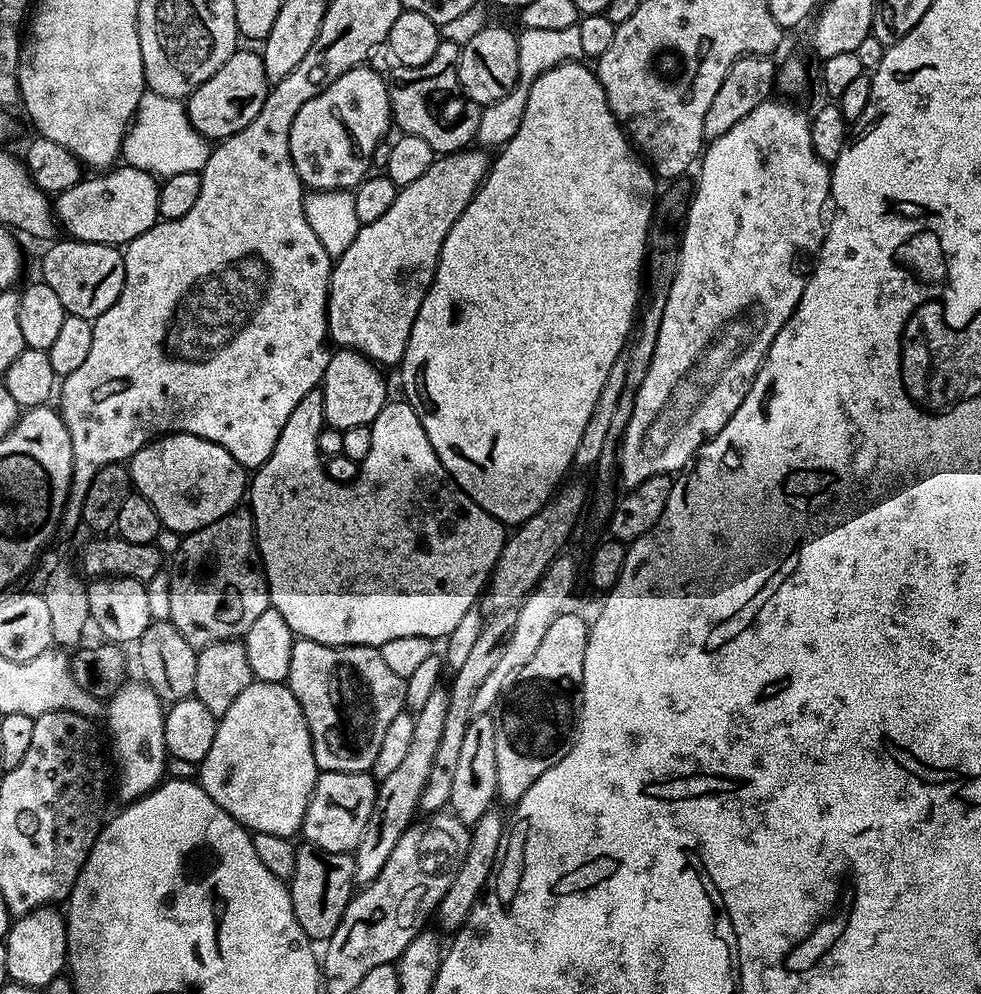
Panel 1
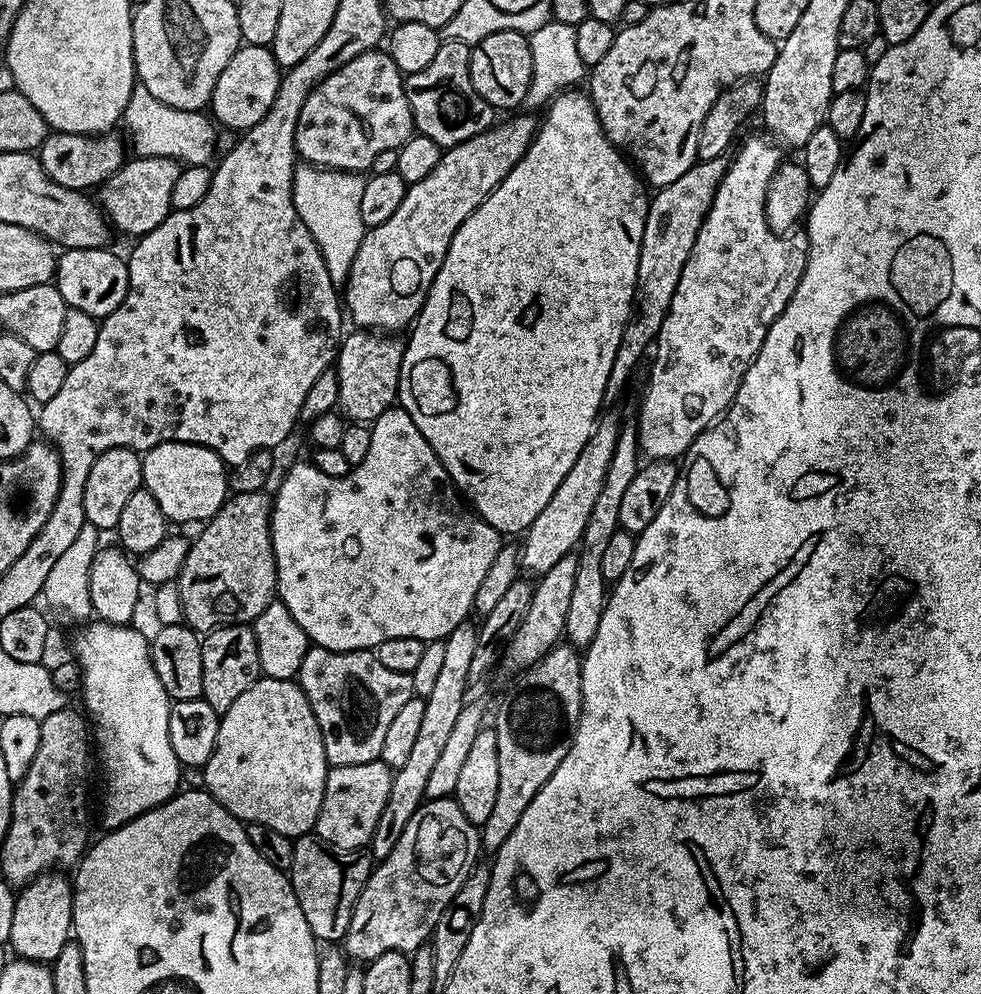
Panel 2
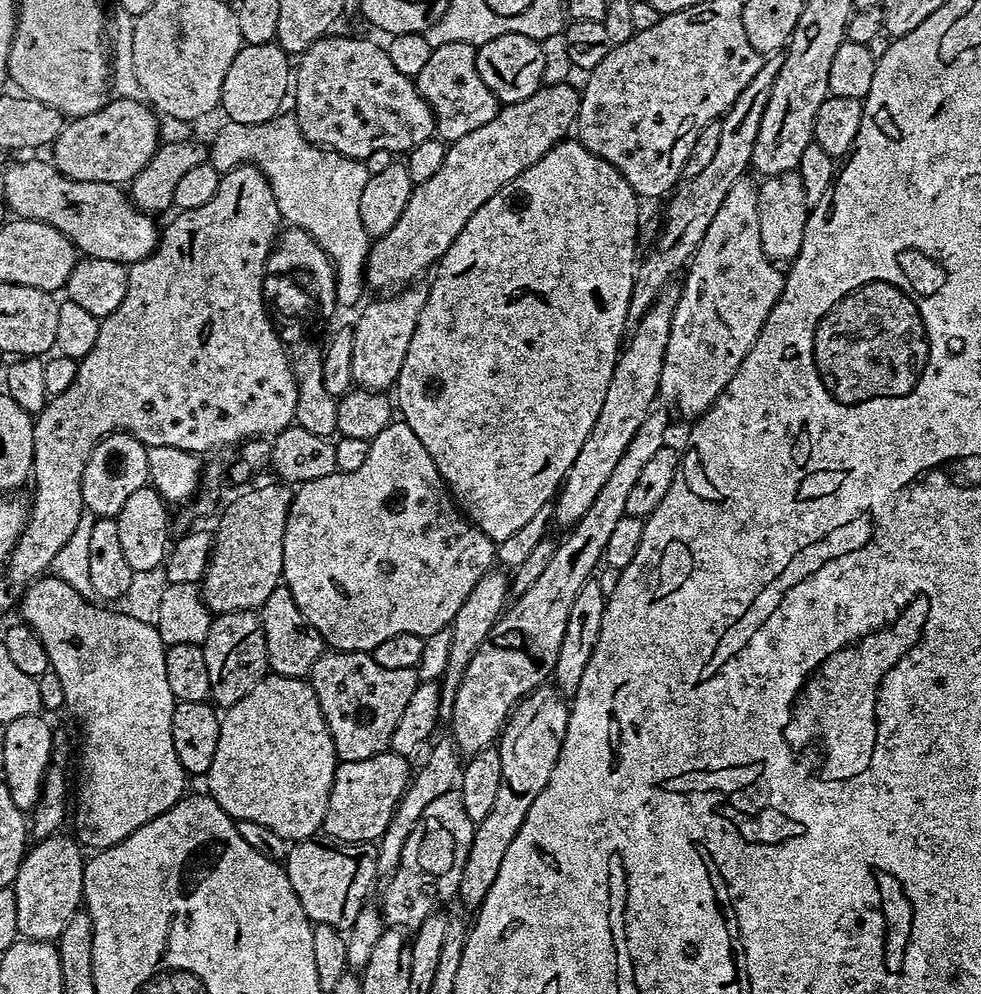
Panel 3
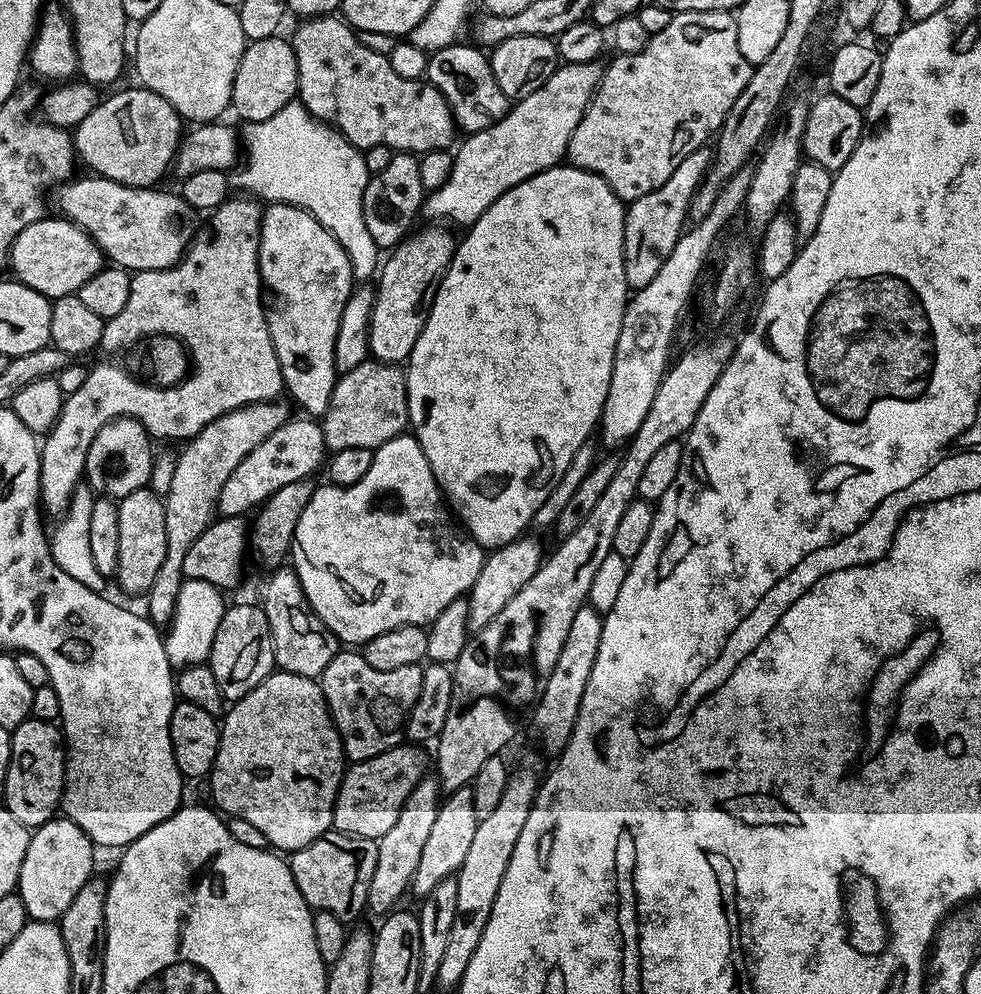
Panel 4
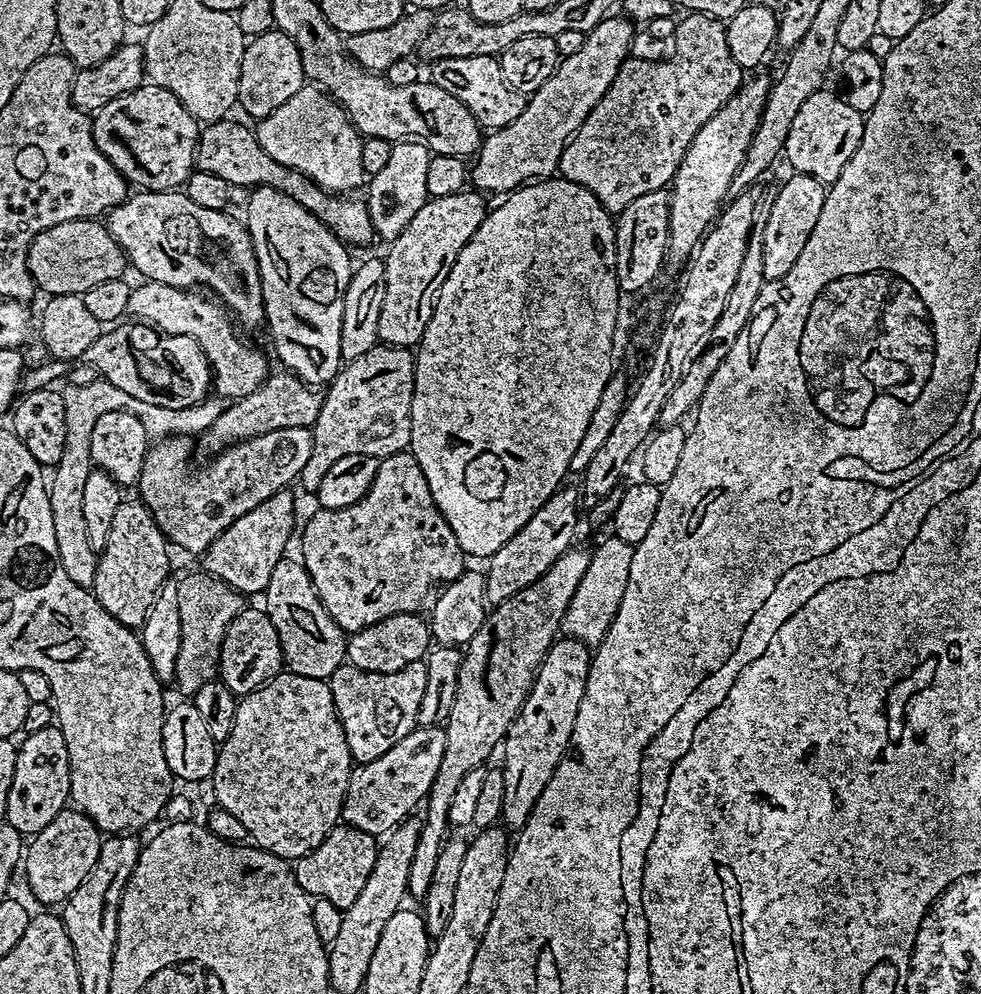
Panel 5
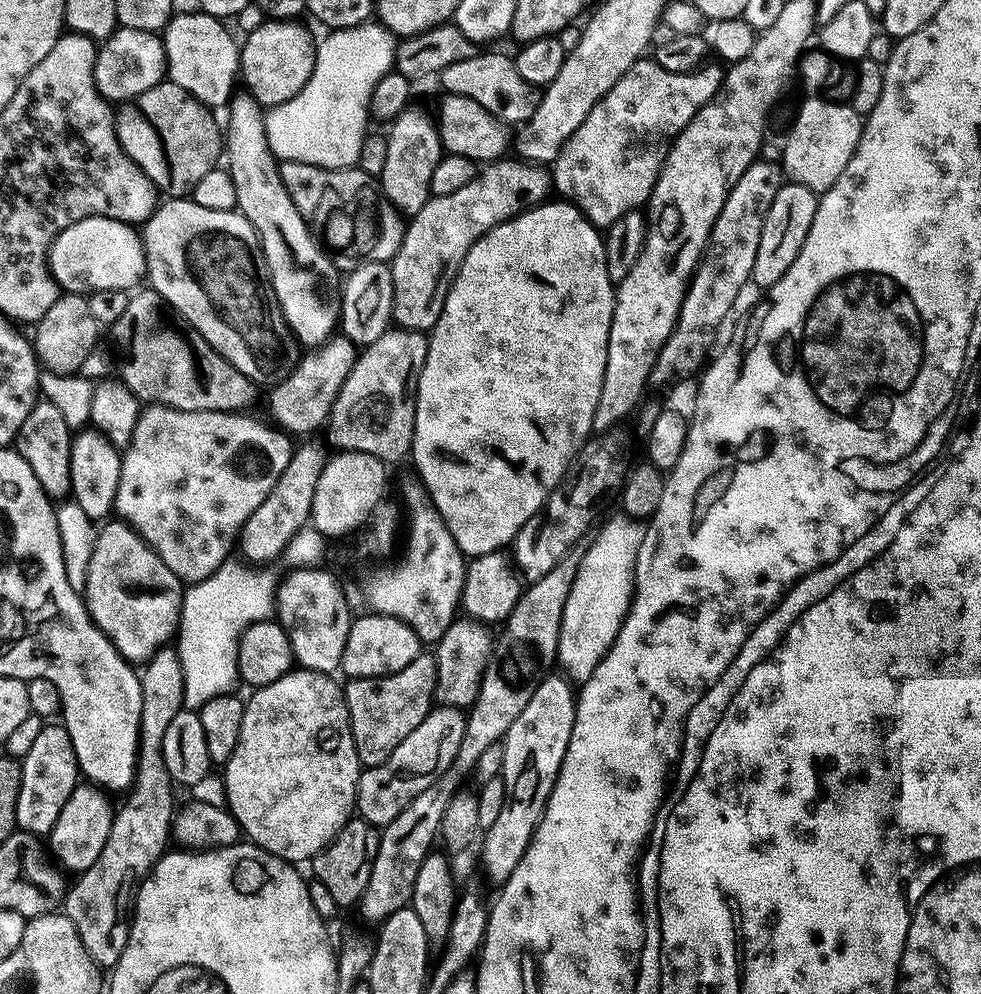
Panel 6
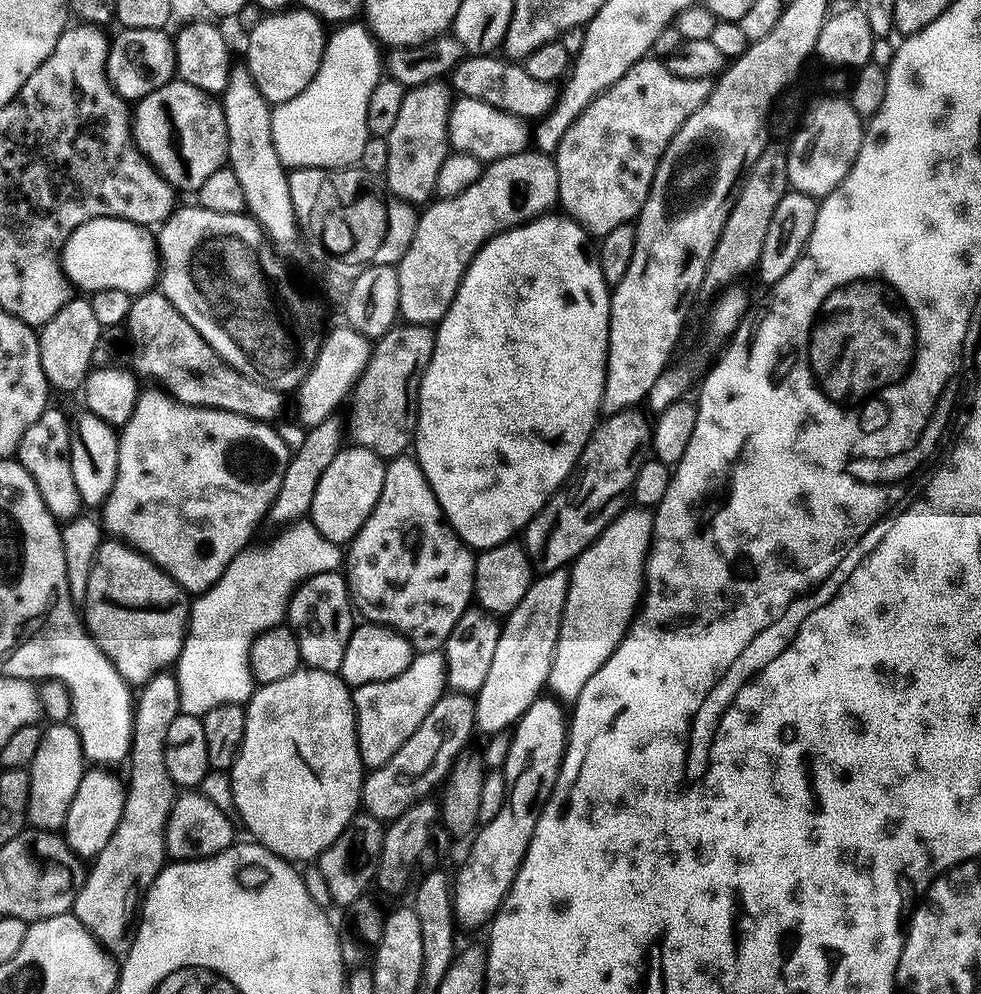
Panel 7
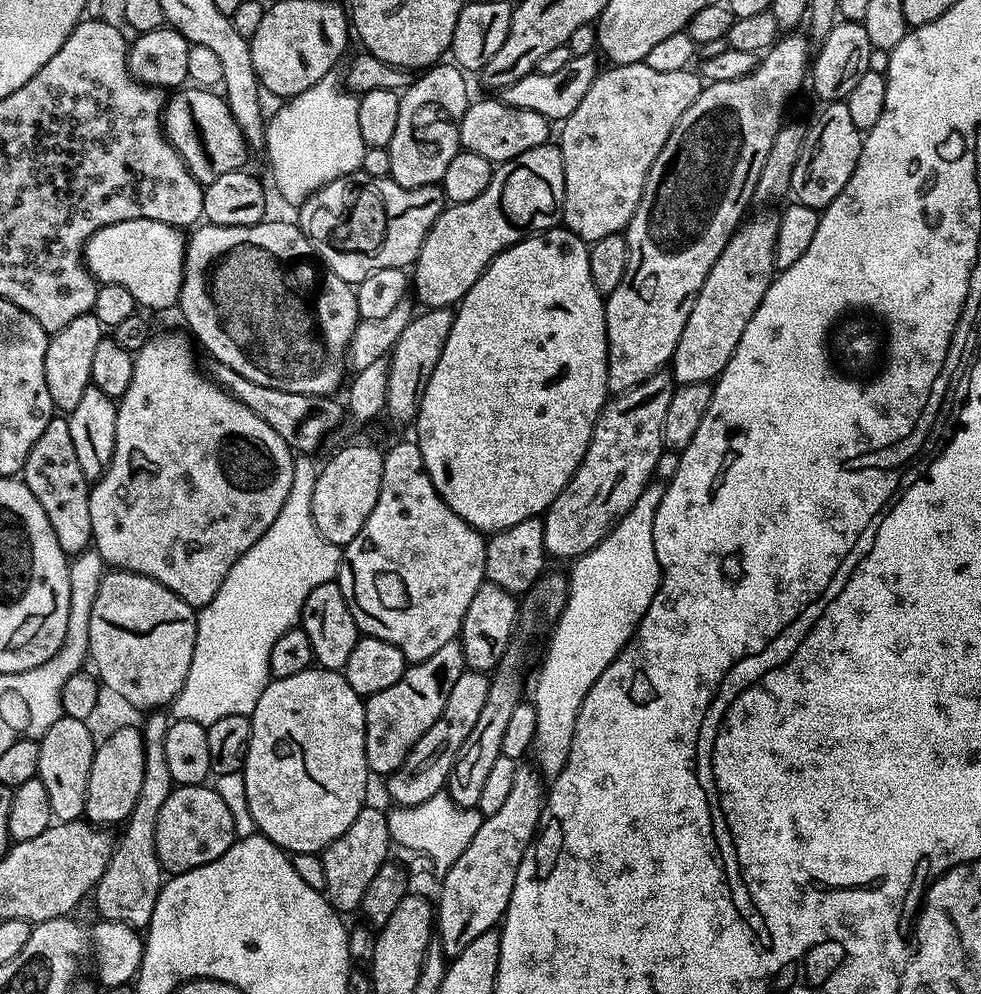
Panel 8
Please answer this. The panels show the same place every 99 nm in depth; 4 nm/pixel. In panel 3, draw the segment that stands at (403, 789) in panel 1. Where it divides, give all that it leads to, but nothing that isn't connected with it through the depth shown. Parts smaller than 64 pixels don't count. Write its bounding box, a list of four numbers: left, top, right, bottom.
[440,570,510,718]

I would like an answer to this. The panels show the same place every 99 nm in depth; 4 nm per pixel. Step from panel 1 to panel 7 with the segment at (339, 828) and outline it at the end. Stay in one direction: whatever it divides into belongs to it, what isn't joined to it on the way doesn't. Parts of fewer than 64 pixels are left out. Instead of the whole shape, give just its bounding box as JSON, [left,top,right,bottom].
[362,691,476,822]

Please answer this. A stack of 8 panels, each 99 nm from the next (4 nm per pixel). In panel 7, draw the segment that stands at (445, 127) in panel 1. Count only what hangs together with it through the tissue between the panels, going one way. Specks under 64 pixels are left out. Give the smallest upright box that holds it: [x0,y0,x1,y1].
[450,54,558,122]

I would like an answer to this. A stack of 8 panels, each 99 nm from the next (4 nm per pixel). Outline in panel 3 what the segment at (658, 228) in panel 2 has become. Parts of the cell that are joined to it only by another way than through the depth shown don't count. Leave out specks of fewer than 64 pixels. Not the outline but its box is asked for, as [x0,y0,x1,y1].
[628,58,779,329]

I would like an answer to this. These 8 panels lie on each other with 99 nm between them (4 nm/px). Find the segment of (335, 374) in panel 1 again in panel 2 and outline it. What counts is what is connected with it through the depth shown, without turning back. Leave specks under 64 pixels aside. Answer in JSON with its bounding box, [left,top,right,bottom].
[334,330,405,422]

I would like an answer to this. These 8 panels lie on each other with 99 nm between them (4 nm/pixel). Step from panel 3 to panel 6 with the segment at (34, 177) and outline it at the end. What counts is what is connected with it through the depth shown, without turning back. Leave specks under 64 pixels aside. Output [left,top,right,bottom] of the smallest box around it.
[142,198,297,382]

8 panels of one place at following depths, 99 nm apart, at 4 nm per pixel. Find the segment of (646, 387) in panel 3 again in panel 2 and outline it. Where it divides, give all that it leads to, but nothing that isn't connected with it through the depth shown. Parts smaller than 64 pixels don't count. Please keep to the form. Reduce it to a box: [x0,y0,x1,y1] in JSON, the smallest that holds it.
[520,415,621,574]

